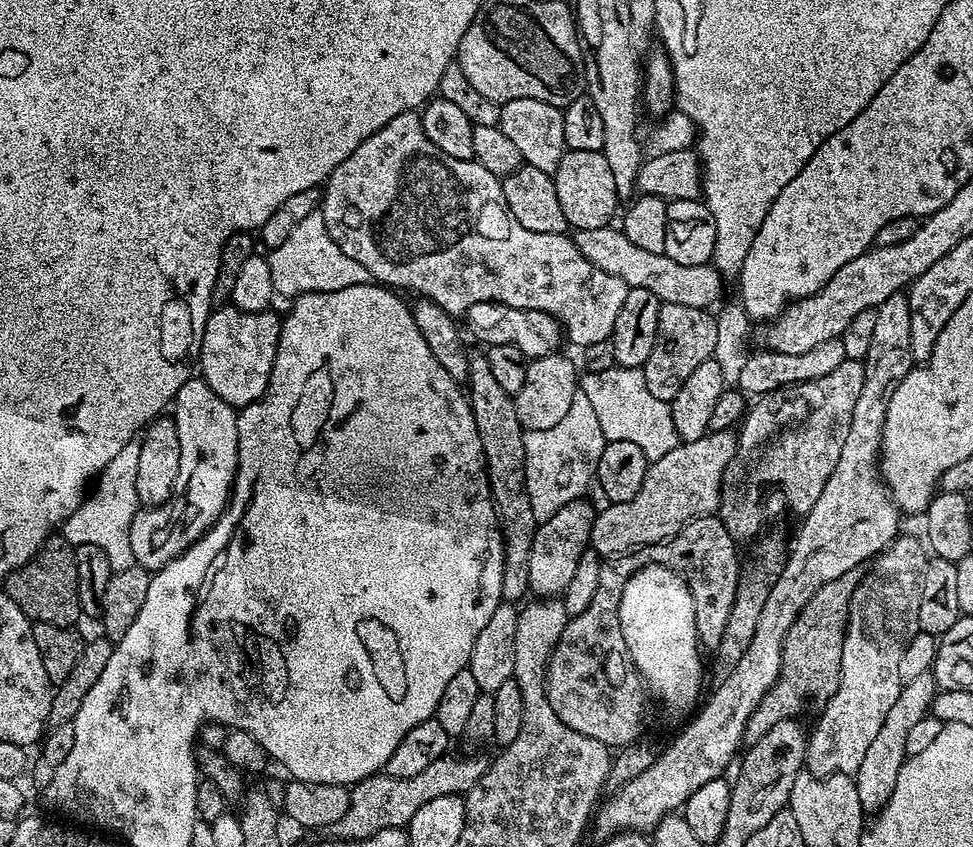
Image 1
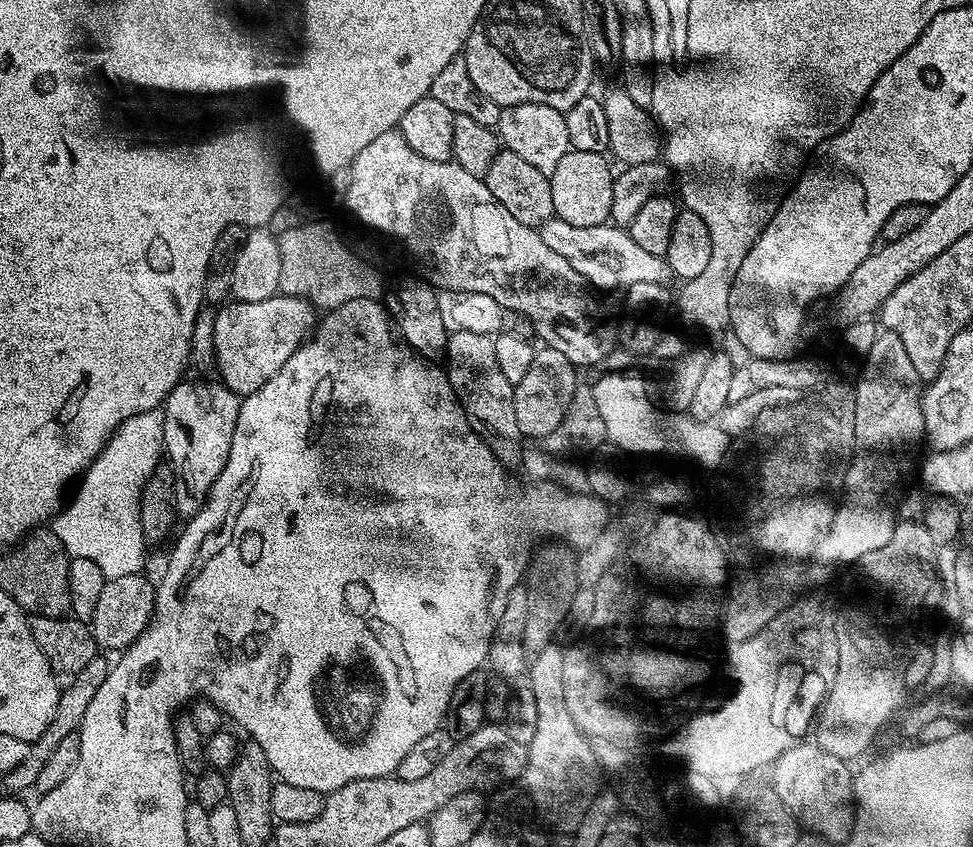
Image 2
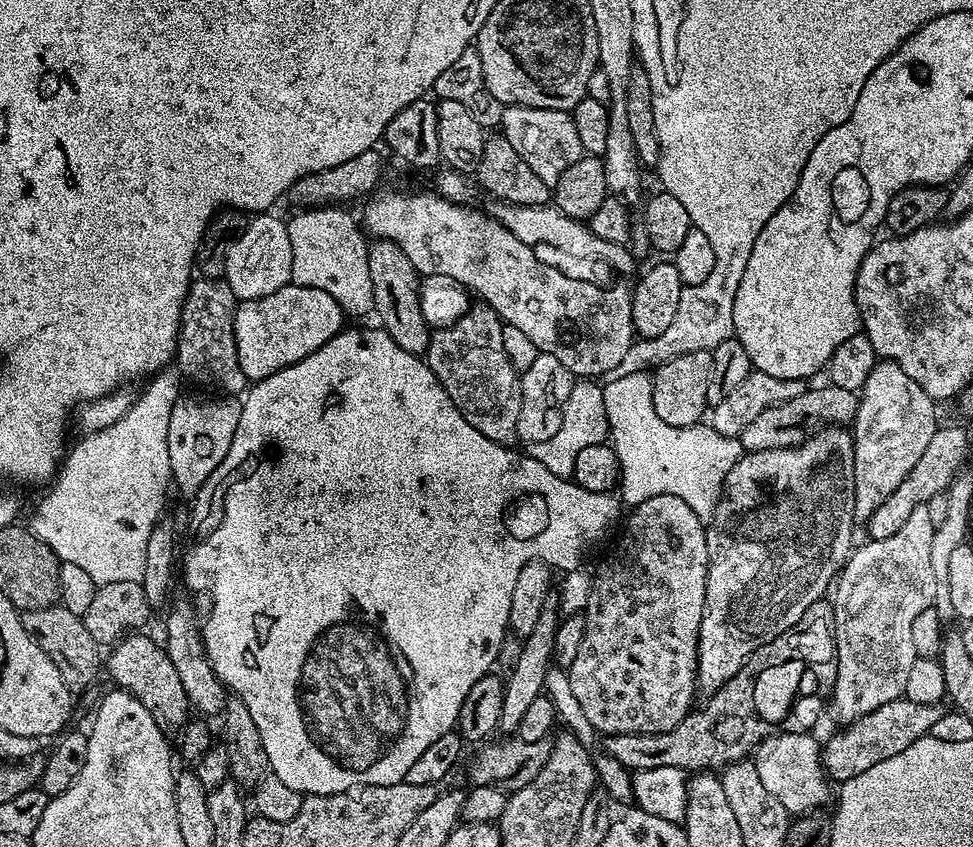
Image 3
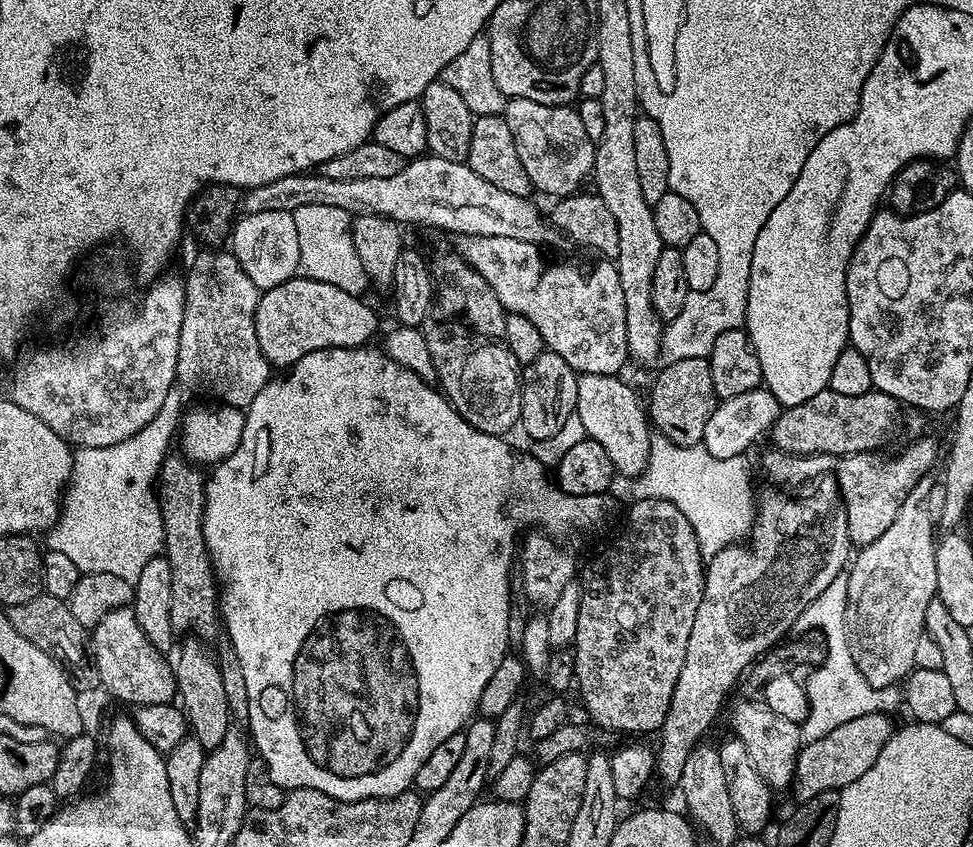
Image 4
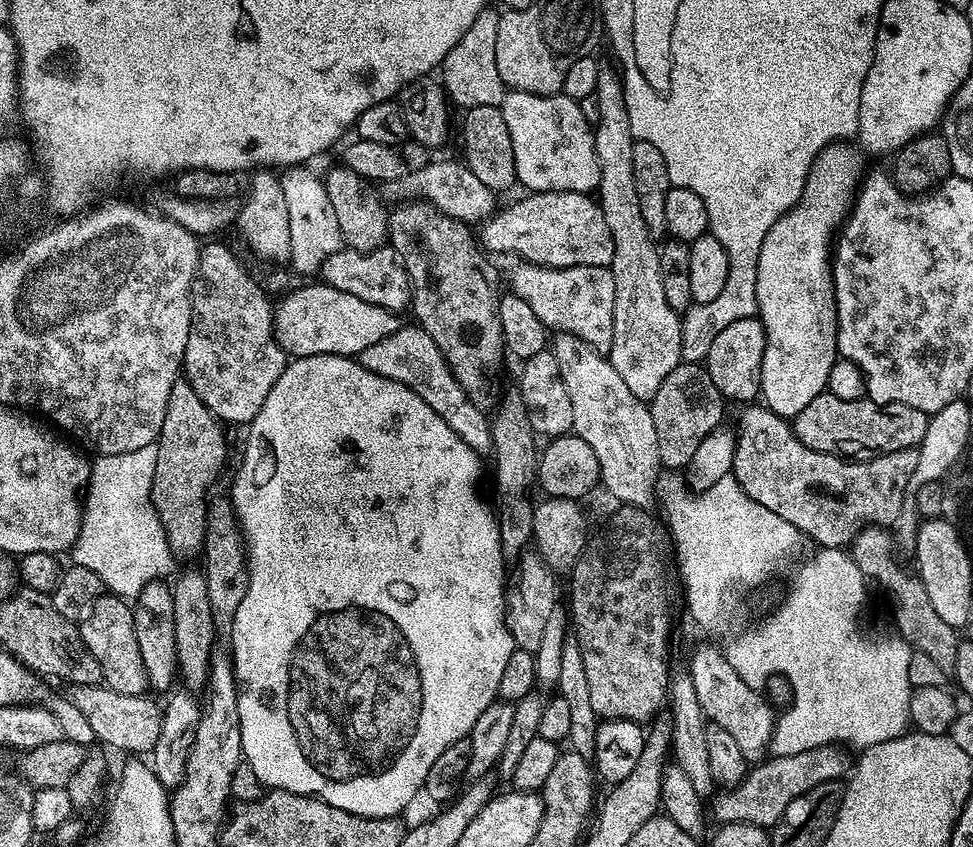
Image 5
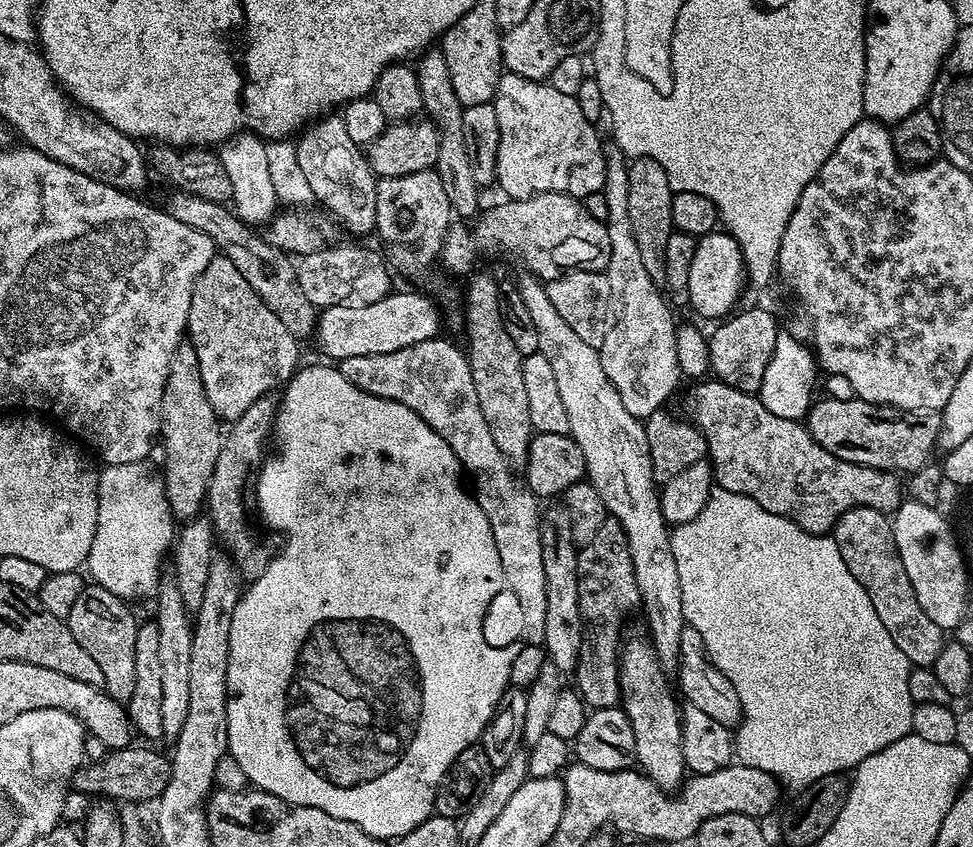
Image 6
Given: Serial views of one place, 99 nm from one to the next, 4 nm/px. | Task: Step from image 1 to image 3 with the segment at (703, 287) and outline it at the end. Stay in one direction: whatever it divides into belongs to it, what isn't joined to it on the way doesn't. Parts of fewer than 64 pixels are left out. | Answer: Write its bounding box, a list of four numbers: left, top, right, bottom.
[495,202,634,286]

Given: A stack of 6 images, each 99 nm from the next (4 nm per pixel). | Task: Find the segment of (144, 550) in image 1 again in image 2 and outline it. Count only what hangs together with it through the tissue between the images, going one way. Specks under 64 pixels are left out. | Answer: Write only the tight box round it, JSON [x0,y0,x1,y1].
[164,378,241,517]

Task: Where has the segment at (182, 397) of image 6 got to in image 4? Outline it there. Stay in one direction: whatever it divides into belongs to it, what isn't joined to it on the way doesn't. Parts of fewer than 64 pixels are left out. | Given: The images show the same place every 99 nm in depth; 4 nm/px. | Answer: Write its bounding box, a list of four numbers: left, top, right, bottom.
[158,454,218,642]

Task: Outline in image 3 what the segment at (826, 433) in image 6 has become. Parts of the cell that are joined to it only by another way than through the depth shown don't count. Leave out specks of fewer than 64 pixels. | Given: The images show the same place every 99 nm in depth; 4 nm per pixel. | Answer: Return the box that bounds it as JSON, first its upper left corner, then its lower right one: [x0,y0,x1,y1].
[738,386,857,452]

